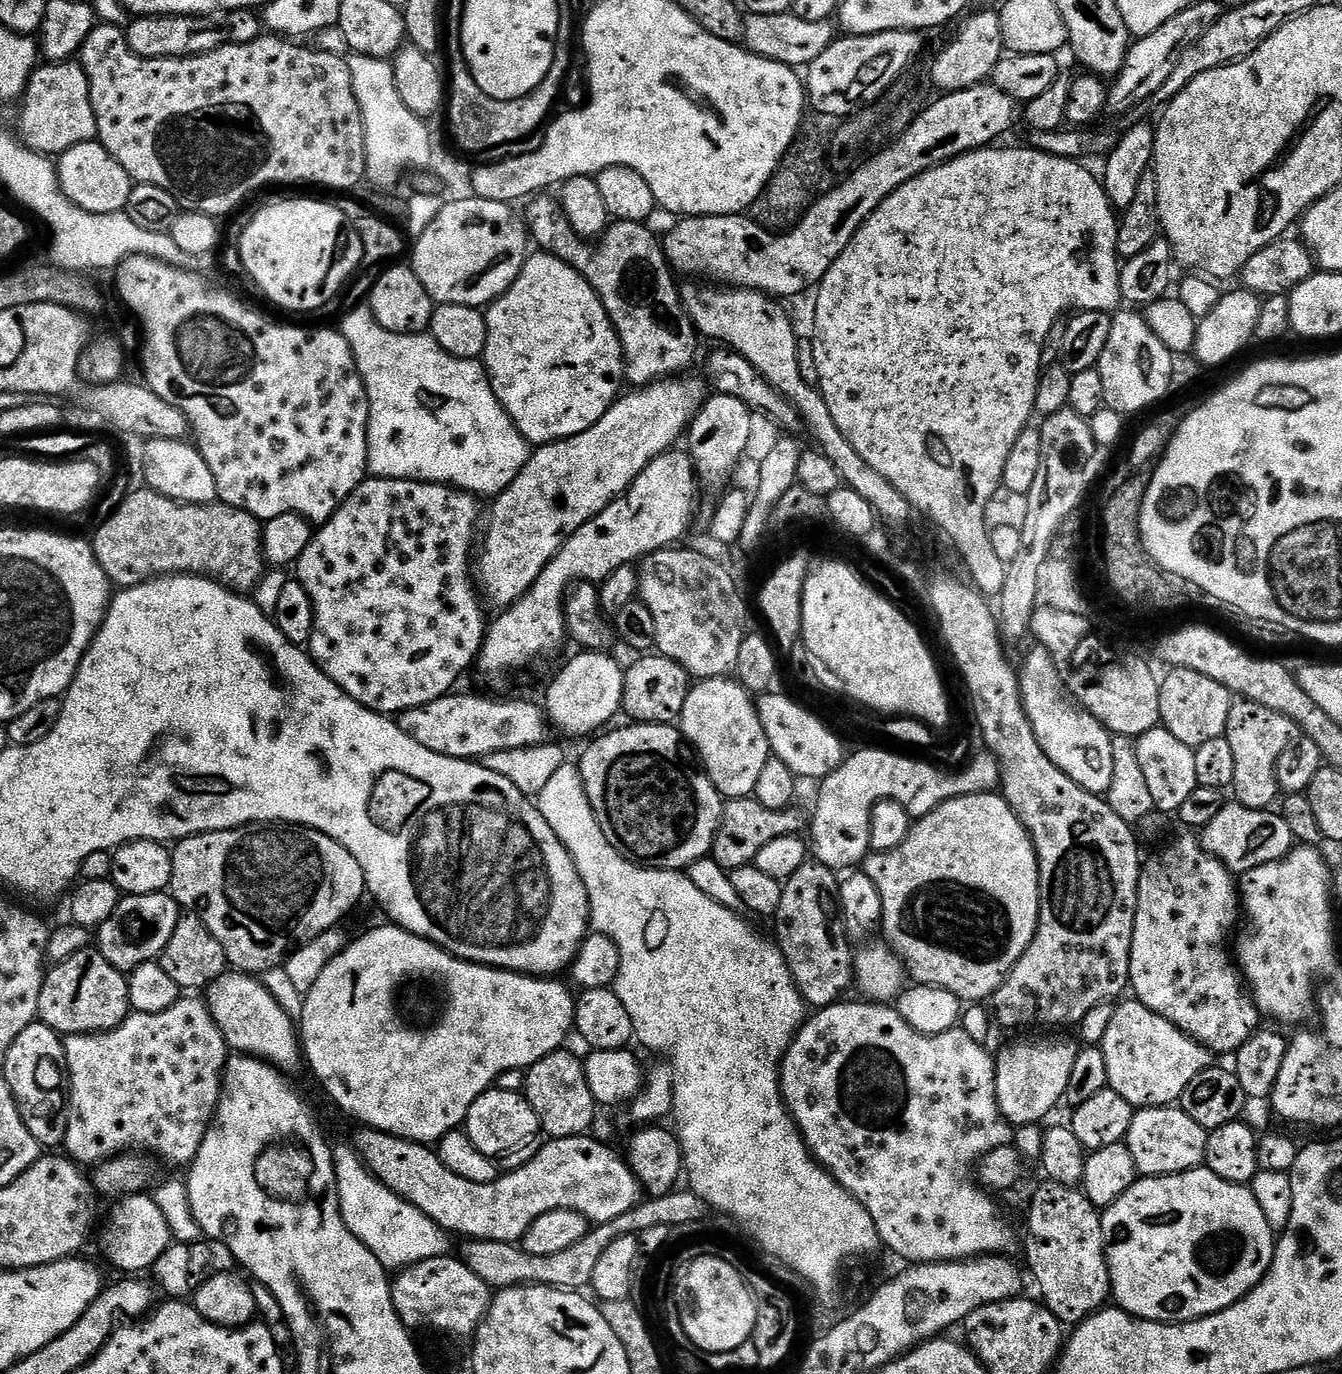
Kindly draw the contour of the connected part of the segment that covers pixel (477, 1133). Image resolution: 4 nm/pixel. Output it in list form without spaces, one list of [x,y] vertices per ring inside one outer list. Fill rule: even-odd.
[[[498,1087],[483,1092],[470,1106],[466,1121],[466,1131],[470,1142],[486,1158],[503,1162],[516,1159],[523,1161],[532,1155],[542,1136],[538,1114],[530,1106],[530,1102],[519,1092],[503,1092]]]

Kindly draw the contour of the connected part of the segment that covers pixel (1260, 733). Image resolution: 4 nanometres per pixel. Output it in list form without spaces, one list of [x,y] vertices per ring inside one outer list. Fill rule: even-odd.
[[[1255,705],[1252,714],[1246,717],[1241,726],[1241,732],[1234,739],[1234,747],[1236,749],[1236,766],[1238,769],[1237,785],[1241,785],[1243,790],[1249,794],[1249,801],[1257,807],[1269,807],[1275,798],[1276,792],[1279,793],[1278,773],[1281,771],[1281,760],[1289,755],[1288,744],[1290,738],[1296,740],[1300,736],[1301,727],[1293,718],[1283,715],[1277,710],[1267,708],[1264,705]]]

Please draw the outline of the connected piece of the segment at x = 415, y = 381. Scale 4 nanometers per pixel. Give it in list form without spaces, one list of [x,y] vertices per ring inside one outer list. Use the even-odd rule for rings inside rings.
[[[420,334],[415,340],[424,351],[424,364],[416,360],[406,365],[404,372],[400,372],[398,365],[392,364],[388,368],[388,376],[380,376],[369,353],[360,351],[362,370],[372,388],[374,404],[370,436],[370,478],[427,480],[489,498],[506,491],[514,478],[518,478],[520,471],[528,465],[530,440],[516,428],[512,416],[500,404],[485,365],[479,359],[464,360],[461,356],[452,356],[431,335]],[[423,384],[424,396],[400,396],[403,388],[420,388]]]

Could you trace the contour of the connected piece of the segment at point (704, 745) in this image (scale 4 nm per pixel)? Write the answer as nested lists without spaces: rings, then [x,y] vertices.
[[[719,674],[703,679],[698,687],[681,699],[682,709],[678,724],[685,739],[699,751],[702,767],[721,795],[728,800],[747,799],[755,793],[762,767],[770,758],[770,749],[765,737],[758,740],[740,740],[738,734],[732,734],[732,730],[728,728],[726,708],[724,712],[718,712],[720,708],[714,710],[714,706],[710,706],[726,704],[726,700],[732,700],[732,694],[739,694],[742,690],[739,683],[731,683],[723,678]]]

